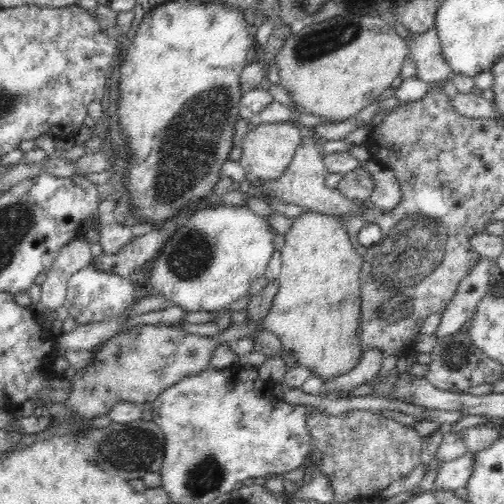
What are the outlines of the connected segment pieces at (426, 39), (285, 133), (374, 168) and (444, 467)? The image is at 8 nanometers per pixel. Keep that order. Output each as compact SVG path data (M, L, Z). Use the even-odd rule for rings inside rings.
M436 24L425 34L414 35L410 42L408 56L417 66L417 77L428 83L428 86L443 85L452 78L453 70L447 65L442 54Z
M258 122L253 130L248 131L241 140L243 152L239 162L241 163L246 177L255 180L278 180L282 174L288 170L290 161L303 136L299 133L299 128L286 122L262 123Z
M376 160L362 163L375 180L375 189L370 198L372 206L380 212L390 212L402 200L402 191L396 176Z
M466 452L460 458L439 465L433 489L444 492L454 492L466 486L466 480L472 474L473 453Z

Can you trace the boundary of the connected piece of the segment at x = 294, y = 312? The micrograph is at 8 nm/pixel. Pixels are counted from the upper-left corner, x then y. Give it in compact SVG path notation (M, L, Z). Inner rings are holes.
M303 209L292 218L292 225L284 236L281 248L281 271L277 281L279 291L261 326L273 332L282 343L284 352L292 352L298 366L309 368L311 375L323 381L347 374L359 363L362 356L358 345L360 334L360 273L363 258L351 243L350 235L341 217Z

